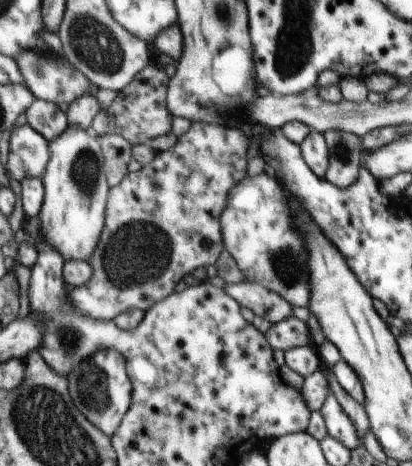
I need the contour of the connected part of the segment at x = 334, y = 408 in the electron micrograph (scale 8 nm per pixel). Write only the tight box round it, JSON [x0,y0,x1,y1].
[319,393,363,450]

